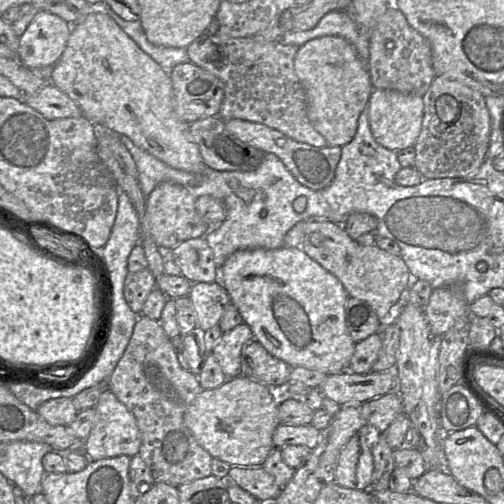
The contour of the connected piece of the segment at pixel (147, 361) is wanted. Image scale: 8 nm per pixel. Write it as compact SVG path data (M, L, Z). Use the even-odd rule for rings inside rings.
M139 315L123 356L108 378L108 387L134 415L141 435L138 455L146 463L155 482L178 487L181 484L212 475L212 456L202 448L184 423L184 414L202 390L197 375L180 365L171 338L165 334L159 320Z

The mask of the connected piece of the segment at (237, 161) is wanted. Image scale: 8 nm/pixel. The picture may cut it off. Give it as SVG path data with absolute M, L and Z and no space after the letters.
M208 117L189 123L188 133L192 141L198 146L205 166L218 171L254 171L265 157L265 152L256 149L230 134L225 128L224 121L216 117Z

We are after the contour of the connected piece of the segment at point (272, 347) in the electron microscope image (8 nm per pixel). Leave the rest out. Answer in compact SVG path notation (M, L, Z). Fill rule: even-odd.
M301 248L238 250L219 268L219 280L238 309L243 322L253 332L254 339L271 355L291 367L302 366L327 375L348 370L356 345L348 332L345 319L345 305L349 295L336 276L310 258Z

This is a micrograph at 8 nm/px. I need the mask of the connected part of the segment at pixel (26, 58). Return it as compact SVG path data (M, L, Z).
M38 11L20 37L18 61L35 69L53 68L62 56L72 25L61 17Z

